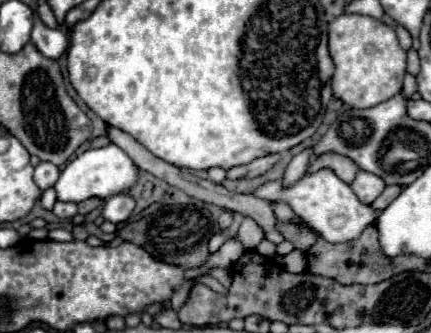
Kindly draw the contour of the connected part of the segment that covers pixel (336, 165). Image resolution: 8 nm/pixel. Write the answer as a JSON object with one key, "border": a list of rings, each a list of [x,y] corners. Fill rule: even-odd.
{"border":[[[323,154],[321,158],[317,158],[309,168],[307,168],[307,174],[313,174],[321,168],[327,168],[327,170],[333,170],[343,182],[351,184],[353,178],[357,176],[359,168],[355,166],[355,162],[351,162],[349,158],[345,156],[339,156],[339,154]]]}

